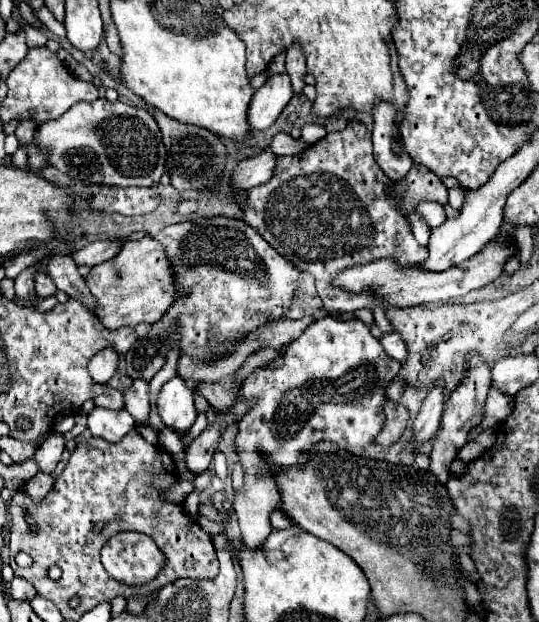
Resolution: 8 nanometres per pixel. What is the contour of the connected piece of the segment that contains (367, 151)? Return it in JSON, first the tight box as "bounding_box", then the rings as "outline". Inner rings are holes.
{"bounding_box":[239,121,427,333],"outline":[[[353,121],[347,123],[343,131],[327,133],[303,153],[277,157],[273,177],[249,189],[239,207],[245,225],[259,231],[259,235],[299,271],[309,271],[315,277],[317,293],[329,315],[369,307],[375,325],[383,333],[391,333],[385,307],[375,303],[373,295],[335,289],[333,281],[335,273],[351,265],[365,265],[367,261],[395,259],[399,265],[411,265],[427,259],[427,247],[415,241],[409,221],[399,215],[397,205],[385,197],[387,185],[391,185],[391,181],[373,159],[371,133]]]}

